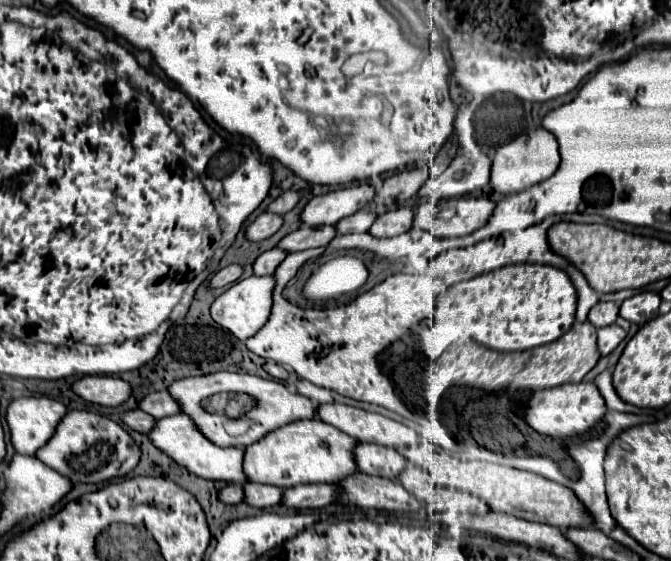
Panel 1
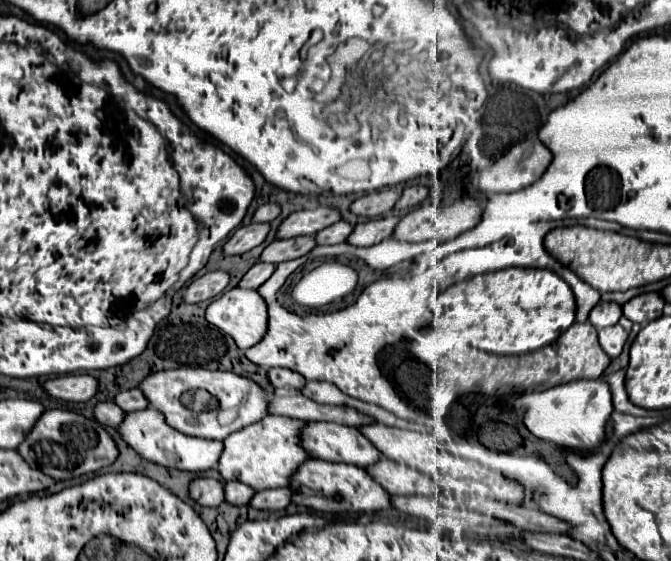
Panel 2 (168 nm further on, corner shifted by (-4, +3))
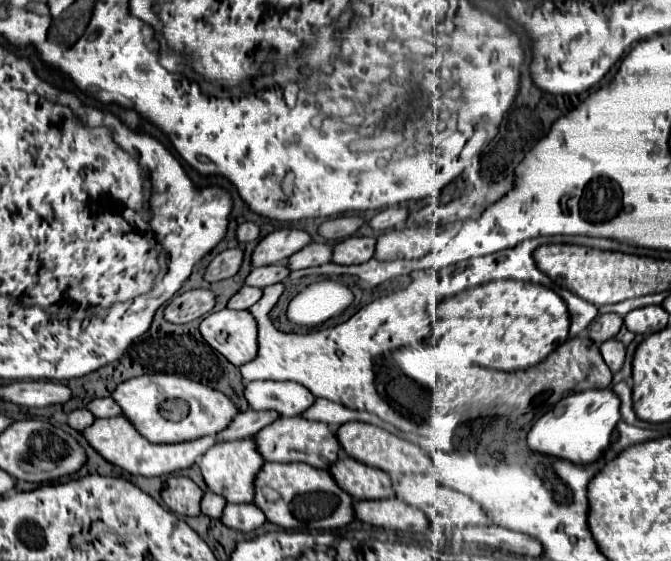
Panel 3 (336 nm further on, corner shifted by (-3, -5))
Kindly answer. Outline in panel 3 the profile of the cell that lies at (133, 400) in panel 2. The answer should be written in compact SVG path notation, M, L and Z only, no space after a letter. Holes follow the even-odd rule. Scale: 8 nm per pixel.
M93 399L87 409L95 415L95 417L119 417L121 415L121 407L111 399Z

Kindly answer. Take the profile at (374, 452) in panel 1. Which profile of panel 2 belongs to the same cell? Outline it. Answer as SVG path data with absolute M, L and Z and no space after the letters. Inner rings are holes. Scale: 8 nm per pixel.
M330 421L304 423L304 429L300 429L300 447L308 457L332 463L350 463L362 469L380 459L376 447L372 447L358 429Z

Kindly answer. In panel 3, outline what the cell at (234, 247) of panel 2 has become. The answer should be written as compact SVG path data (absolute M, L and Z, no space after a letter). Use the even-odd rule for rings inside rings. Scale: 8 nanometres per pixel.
M241 247L225 249L219 255L215 255L215 259L209 263L205 279L209 283L213 283L213 281L221 281L221 279L233 277L239 271L241 263L243 263L243 249Z

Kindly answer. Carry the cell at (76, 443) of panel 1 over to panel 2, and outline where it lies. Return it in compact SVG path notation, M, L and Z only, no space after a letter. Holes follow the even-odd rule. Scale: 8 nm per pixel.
M60 409L44 411L16 451L32 469L40 469L44 475L56 481L96 473L98 469L114 463L118 457L116 443L108 437L108 433L98 421L86 419L74 411Z

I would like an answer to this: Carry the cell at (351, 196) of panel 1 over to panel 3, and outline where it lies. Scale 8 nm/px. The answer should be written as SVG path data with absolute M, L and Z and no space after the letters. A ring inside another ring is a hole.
M277 229L259 241L257 249L253 251L251 263L255 267L281 263L283 259L289 259L293 253L303 249L309 241L311 235L303 229Z

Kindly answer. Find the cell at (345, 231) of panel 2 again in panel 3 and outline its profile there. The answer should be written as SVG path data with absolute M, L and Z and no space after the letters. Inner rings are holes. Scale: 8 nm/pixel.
M309 243L299 253L291 255L291 259L287 261L287 267L291 271L315 267L315 265L323 265L323 263L331 261L331 257L333 257L333 245L331 243Z

